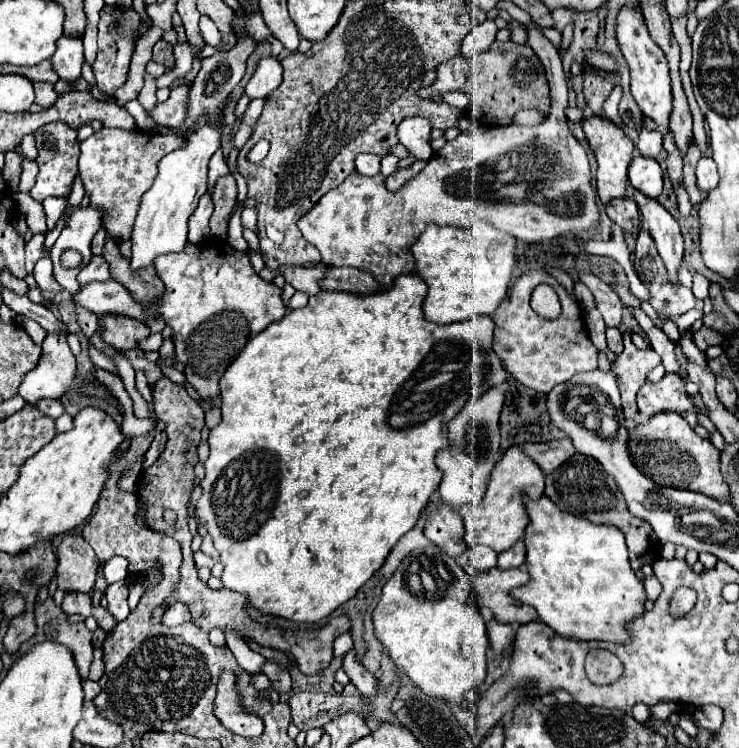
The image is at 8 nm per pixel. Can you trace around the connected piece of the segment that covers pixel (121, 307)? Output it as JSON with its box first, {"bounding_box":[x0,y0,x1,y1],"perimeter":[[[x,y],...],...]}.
{"bounding_box":[73,280,143,318],"perimeter":[[[115,280],[91,282],[81,286],[73,296],[73,304],[91,310],[97,316],[123,314],[129,318],[143,318],[141,306],[131,298],[127,288],[123,288]]]}

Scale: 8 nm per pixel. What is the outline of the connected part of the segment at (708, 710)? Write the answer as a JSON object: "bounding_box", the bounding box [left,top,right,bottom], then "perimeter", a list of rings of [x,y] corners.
{"bounding_box":[695,706,723,732],"perimeter":[[[703,706],[703,708],[697,708],[695,718],[699,728],[715,732],[723,722],[723,710],[719,706]]]}

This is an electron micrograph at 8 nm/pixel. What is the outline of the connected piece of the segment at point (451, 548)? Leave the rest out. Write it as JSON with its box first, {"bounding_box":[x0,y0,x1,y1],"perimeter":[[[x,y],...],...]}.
{"bounding_box":[425,504,467,560],"perimeter":[[[441,504],[439,512],[431,516],[425,526],[425,536],[455,560],[461,560],[461,556],[467,554],[467,544],[463,544],[463,532],[465,530],[461,516],[451,512],[447,504]]]}

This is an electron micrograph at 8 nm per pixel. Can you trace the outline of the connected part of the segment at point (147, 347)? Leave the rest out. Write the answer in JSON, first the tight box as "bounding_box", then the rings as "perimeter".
{"bounding_box":[139,333,163,352],"perimeter":[[[161,333],[151,334],[148,338],[139,343],[139,348],[144,352],[158,351],[162,345],[163,336]]]}

